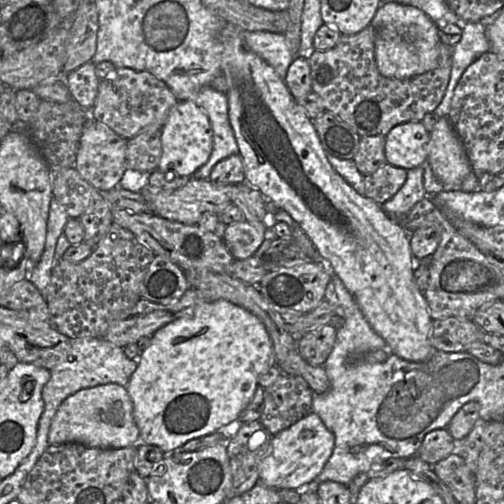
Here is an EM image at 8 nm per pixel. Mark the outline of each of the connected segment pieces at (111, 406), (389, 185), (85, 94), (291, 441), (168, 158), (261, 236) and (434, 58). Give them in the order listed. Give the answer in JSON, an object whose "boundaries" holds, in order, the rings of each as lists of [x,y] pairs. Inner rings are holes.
{"boundaries":[[[[107,383],[79,390],[62,401],[49,427],[48,444],[79,443],[92,448],[117,449],[137,445],[139,435],[126,388]]],[[[386,162],[372,174],[364,176],[364,196],[382,205],[398,192],[406,177],[406,169]]],[[[90,61],[82,64],[64,77],[66,87],[72,98],[84,109],[94,106],[100,78],[95,71],[95,64]]],[[[310,412],[287,429],[274,435],[270,454],[259,465],[259,482],[269,488],[297,489],[312,482],[323,470],[335,445],[335,438],[322,420]]],[[[179,101],[162,127],[162,153],[157,169],[176,176],[191,176],[209,160],[213,149],[213,130],[207,114],[194,101]]],[[[247,221],[229,224],[223,241],[235,260],[252,257],[266,238],[266,227]]],[[[395,2],[382,4],[370,24],[375,31],[375,60],[380,74],[406,79],[438,67],[442,41],[437,25],[420,9]]]]}

